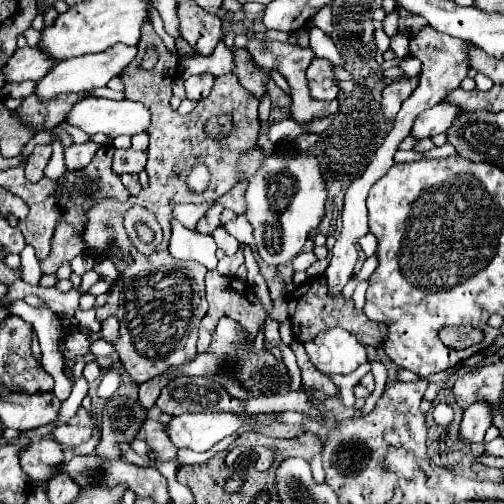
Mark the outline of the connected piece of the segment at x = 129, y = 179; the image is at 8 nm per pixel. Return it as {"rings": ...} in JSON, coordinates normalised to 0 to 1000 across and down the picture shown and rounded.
{"rings":[[[240,345],[240,357],[248,365],[248,373],[256,379],[258,387],[270,389],[280,377],[276,349],[256,349],[256,345]]]}

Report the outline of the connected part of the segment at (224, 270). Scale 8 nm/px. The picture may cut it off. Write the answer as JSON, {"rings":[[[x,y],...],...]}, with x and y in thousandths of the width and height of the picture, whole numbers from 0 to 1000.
{"rings":[[[474,496],[460,508],[444,508],[431,526],[431,536],[446,548],[466,548],[472,532],[484,522],[482,496]]]}

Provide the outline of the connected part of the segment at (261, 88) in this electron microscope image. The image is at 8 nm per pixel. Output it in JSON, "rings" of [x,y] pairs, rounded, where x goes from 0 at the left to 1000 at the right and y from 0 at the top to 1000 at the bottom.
{"rings":[[[474,95],[462,107],[462,147],[470,151],[474,167],[498,183],[510,198],[522,194],[530,187],[530,167],[534,167],[534,151],[510,135],[510,127],[502,127],[494,103],[486,95]]]}

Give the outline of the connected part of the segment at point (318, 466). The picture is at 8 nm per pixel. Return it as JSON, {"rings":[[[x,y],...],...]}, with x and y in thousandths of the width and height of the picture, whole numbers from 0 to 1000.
{"rings":[[[641,895],[625,905],[625,909],[615,919],[621,952],[629,958],[641,958],[645,954],[645,933],[639,919],[639,901]]]}

